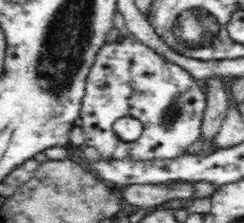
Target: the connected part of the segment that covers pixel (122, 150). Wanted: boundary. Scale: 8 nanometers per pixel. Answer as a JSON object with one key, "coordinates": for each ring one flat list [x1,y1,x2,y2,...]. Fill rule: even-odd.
{"coordinates":[[132,36,121,38,104,44,88,71,80,107,84,143,96,147,105,159,179,157,201,136,205,108,206,93,201,90,199,80,186,68,159,55],[125,115,142,123,141,135,135,141,121,141,113,131,112,125]]}

